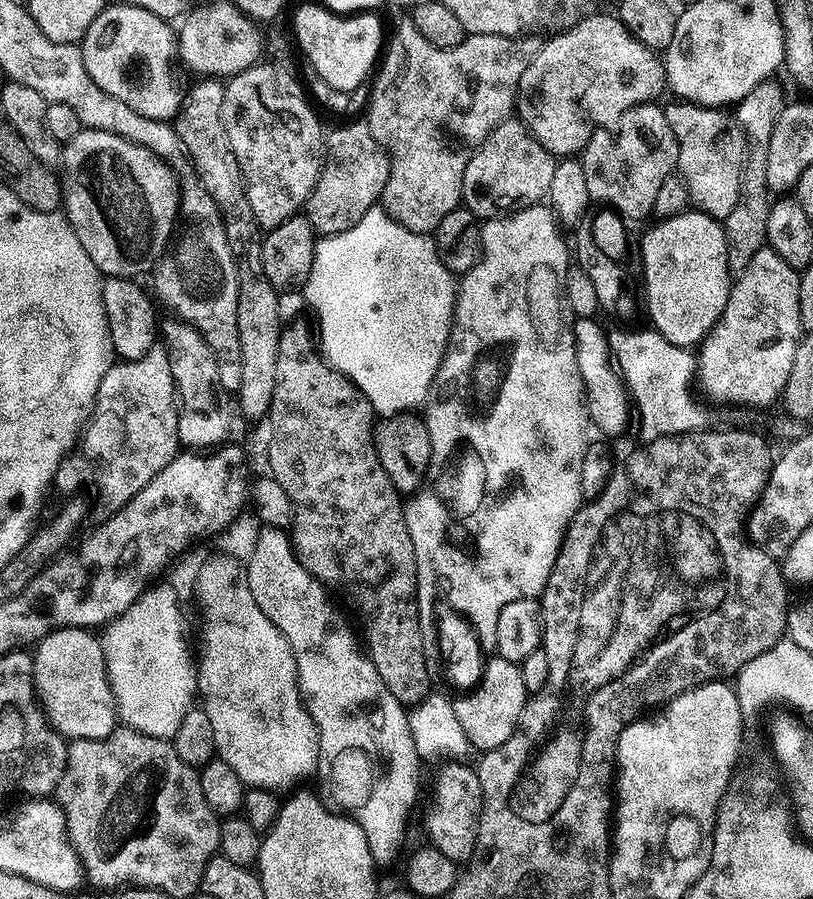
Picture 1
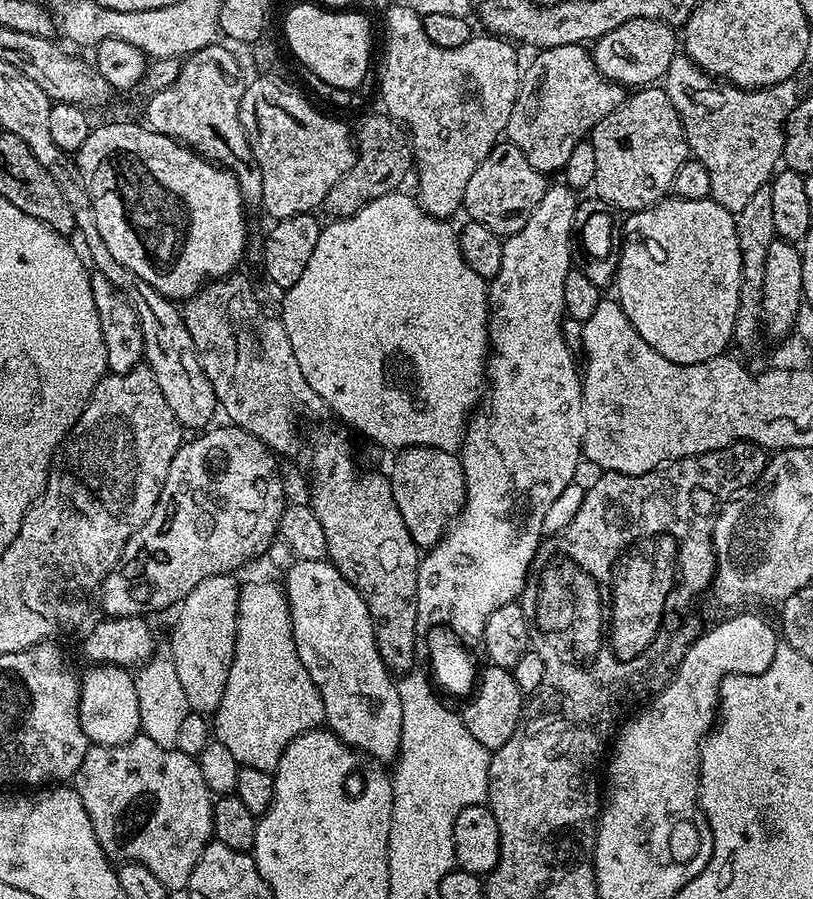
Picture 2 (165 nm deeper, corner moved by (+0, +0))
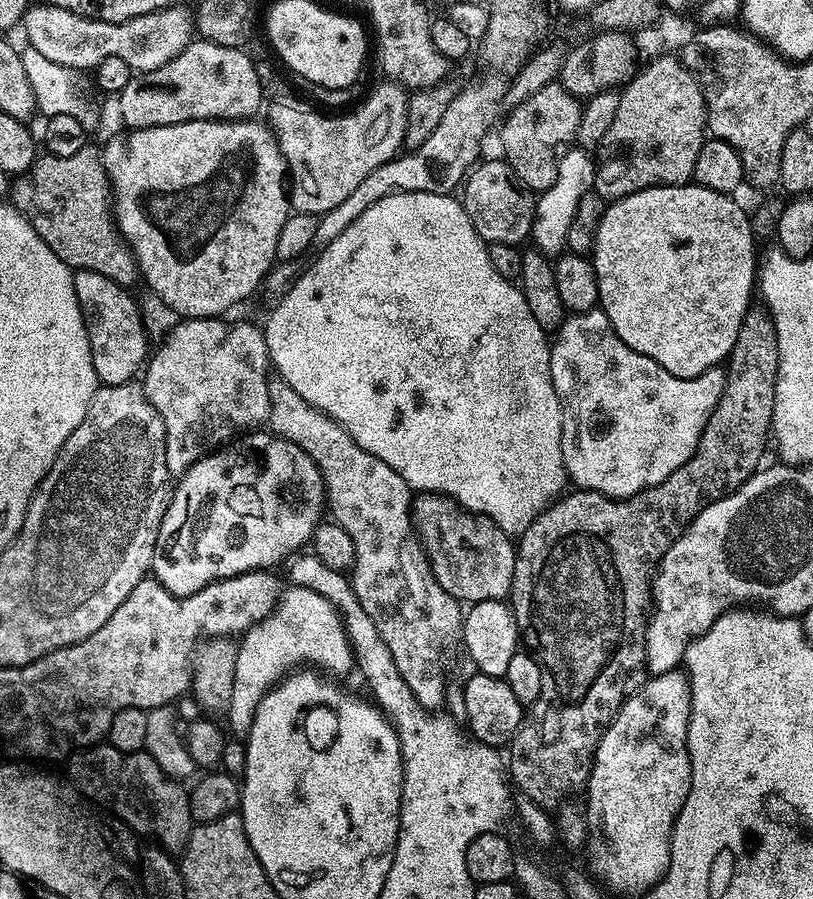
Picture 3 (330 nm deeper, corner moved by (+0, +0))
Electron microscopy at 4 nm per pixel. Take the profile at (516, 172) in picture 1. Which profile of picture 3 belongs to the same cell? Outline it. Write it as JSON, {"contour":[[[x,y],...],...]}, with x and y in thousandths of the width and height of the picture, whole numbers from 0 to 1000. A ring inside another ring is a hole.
{"contour":[[[619,177],[598,178],[587,181],[577,190],[568,206],[568,226],[573,238],[578,238],[583,256],[588,256],[600,271],[643,273],[643,267],[648,268],[654,260],[659,218]]]}

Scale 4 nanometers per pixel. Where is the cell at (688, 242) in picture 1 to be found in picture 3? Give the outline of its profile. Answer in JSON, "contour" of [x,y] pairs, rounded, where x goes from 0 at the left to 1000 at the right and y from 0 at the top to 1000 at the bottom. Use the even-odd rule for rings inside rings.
{"contour":[[[847,202],[845,205],[813,205],[811,209],[785,211],[780,216],[768,218],[763,222],[752,224],[740,238],[740,247],[736,247],[733,268],[726,281],[726,288],[733,308],[736,309],[737,341],[750,354],[750,363],[775,385],[775,389],[785,389],[785,394],[795,394],[795,398],[804,398],[809,407],[824,412],[834,420],[859,420],[868,412],[889,406],[900,392],[903,380],[908,376],[908,367],[920,348],[925,334],[926,323],[932,316],[932,284],[930,285],[931,264],[925,256],[925,246],[921,237],[908,224],[900,222],[899,217],[879,214],[865,209],[862,205]]]}

